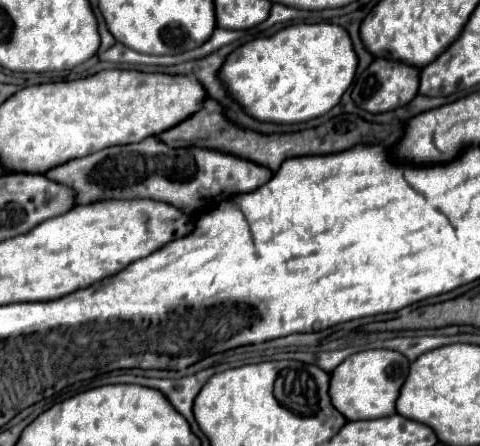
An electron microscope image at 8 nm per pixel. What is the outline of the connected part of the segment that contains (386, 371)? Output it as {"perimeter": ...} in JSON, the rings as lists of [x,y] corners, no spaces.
{"perimeter":[[[364,350],[348,356],[330,376],[332,404],[346,416],[346,420],[384,418],[396,412],[396,400],[410,372],[410,360],[396,350]]]}

